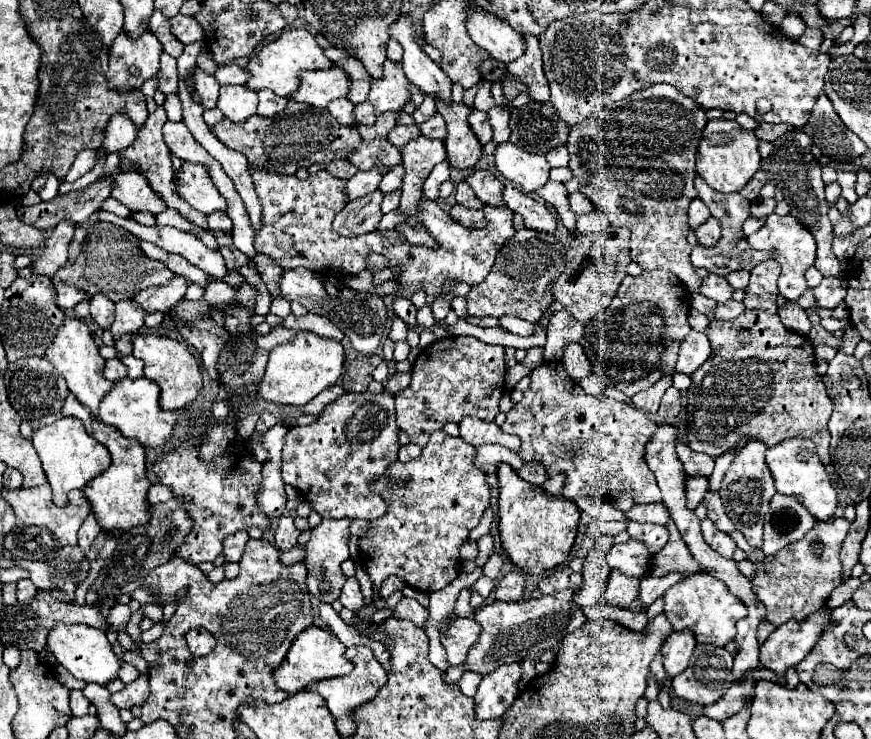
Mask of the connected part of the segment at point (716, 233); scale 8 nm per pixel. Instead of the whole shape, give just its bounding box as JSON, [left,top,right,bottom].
[695,218,721,246]

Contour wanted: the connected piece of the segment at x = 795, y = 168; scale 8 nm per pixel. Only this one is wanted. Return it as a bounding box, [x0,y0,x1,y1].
[761,128,845,276]

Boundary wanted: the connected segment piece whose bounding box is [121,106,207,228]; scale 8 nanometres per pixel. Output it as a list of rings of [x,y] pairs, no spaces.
[[[157,106],[157,110],[155,110],[153,114],[149,114],[149,118],[145,120],[145,124],[137,130],[135,142],[133,142],[129,148],[125,148],[125,150],[121,152],[121,158],[123,158],[123,160],[129,160],[129,162],[139,162],[139,166],[143,166],[141,174],[151,182],[153,190],[159,192],[159,194],[167,200],[167,206],[169,206],[169,208],[175,208],[177,212],[181,212],[185,218],[189,218],[189,220],[195,222],[197,226],[207,228],[205,216],[199,214],[195,208],[187,206],[187,202],[183,202],[183,200],[173,192],[173,184],[171,184],[171,180],[173,180],[173,168],[171,168],[169,148],[167,148],[167,144],[163,142],[163,136],[161,136],[161,128],[163,128],[165,122],[167,122],[167,112],[165,112],[163,106]]]

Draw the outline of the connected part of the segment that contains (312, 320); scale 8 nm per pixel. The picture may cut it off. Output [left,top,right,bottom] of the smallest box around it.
[281,314,343,340]

